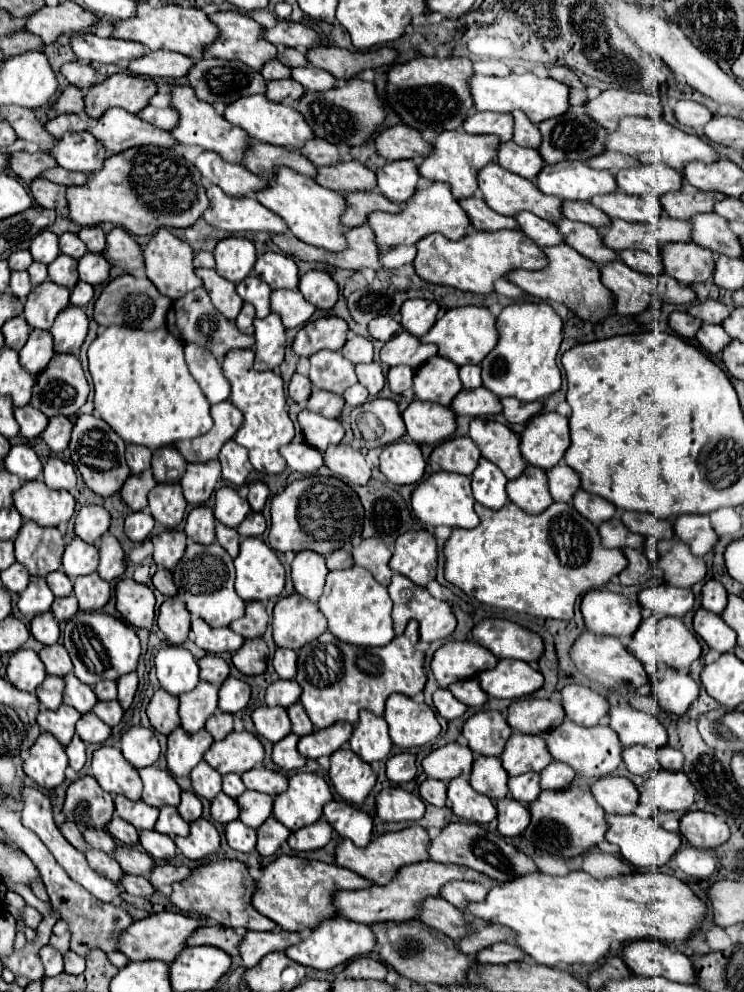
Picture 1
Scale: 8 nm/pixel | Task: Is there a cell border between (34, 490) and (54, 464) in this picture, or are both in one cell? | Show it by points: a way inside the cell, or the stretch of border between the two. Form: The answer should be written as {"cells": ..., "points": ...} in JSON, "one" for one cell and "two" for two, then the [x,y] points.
{"cells":"two","points":[[41,478],[44,480],[44,483],[46,483],[46,485],[50,489],[65,489],[66,491],[74,493]]}

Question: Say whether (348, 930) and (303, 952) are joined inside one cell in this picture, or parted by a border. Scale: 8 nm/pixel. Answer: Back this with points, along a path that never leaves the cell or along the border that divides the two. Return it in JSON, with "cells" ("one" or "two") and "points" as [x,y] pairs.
{"cells":"one","points":[[321,948],[303,951]]}

